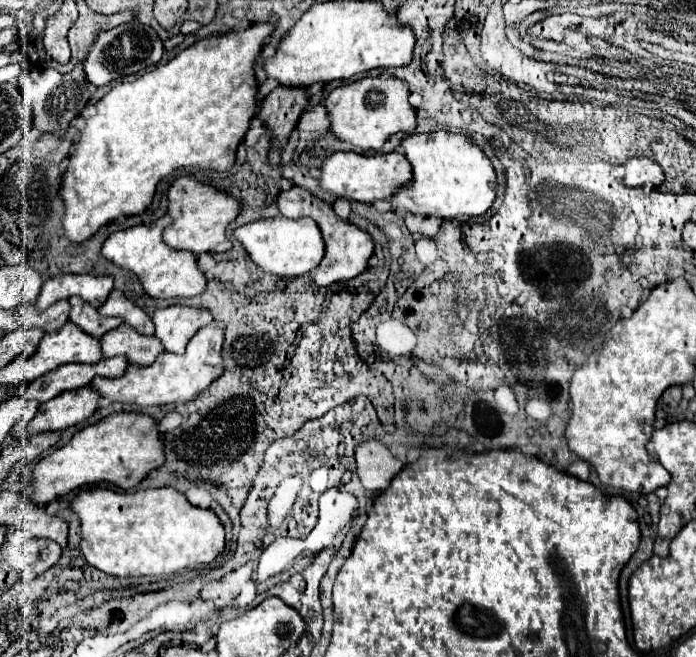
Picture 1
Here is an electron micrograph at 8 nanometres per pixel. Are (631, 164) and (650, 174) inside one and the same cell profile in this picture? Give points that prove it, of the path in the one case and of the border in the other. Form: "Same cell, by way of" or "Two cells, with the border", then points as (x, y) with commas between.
Same cell, by way of (650, 172)

